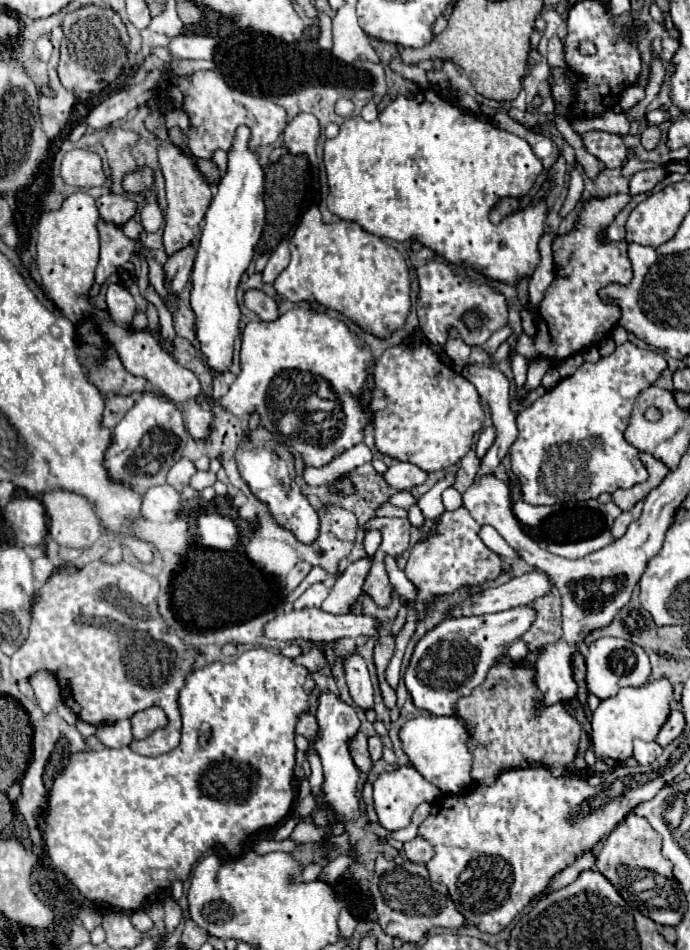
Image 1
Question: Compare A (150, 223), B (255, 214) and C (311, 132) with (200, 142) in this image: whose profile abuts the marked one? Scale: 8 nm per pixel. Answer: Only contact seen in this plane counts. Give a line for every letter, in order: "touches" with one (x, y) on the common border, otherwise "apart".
A: apart
B: touches (235, 134)
C: touches (285, 128)

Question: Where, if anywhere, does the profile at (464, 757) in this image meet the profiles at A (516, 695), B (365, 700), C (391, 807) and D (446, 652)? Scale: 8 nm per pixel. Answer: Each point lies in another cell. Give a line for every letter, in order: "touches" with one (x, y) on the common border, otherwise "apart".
A: touches (467, 746)
B: apart
C: touches (425, 777)
D: touches (440, 715)

